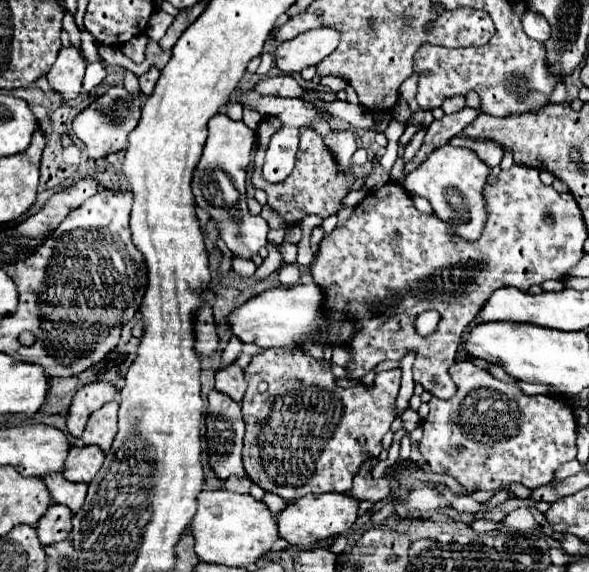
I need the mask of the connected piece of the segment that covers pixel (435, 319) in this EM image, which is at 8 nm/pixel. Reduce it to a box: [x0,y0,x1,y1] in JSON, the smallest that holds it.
[413,310,441,336]

